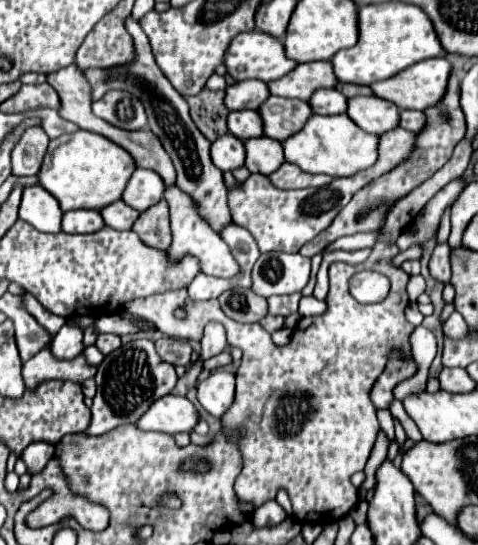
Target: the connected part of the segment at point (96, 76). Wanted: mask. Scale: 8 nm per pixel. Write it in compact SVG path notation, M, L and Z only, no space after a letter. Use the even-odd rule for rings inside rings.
M128 17L126 29L134 37L138 61L134 61L132 65L126 65L122 69L120 67L106 69L106 71L88 69L84 75L92 87L92 101L100 99L110 89L126 89L126 91L130 91L142 99L142 103L146 107L146 115L148 115L148 127L150 127L150 131L154 131L160 137L166 153L170 155L170 159L176 167L178 187L182 191L190 193L200 203L202 215L210 221L212 229L218 231L226 223L230 223L230 209L228 209L228 189L224 185L222 171L210 159L210 145L212 143L206 141L202 131L194 125L186 99L170 85L166 75L158 69L154 55L152 55L152 49L150 49L150 41L148 41L146 33L142 31L142 27L132 17Z

